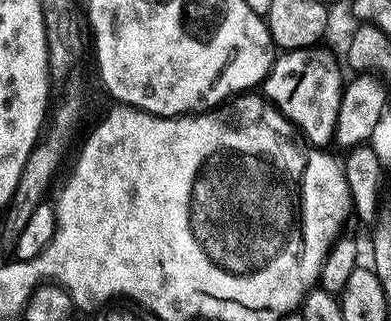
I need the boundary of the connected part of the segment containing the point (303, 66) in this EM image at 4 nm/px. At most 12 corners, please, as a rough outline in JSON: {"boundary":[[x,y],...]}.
{"boundary":[[311,48],[260,90],[309,145],[334,140],[344,77]]}

